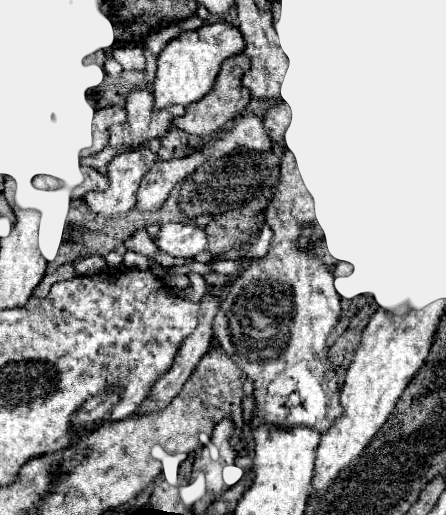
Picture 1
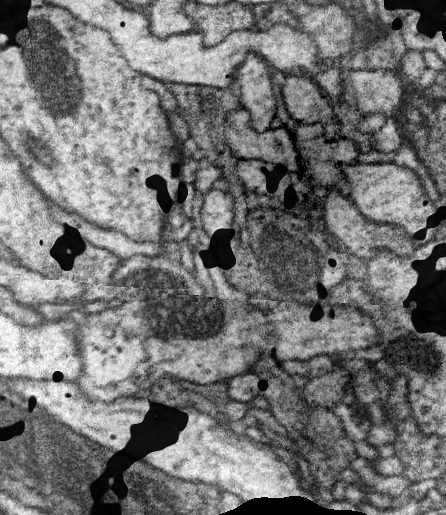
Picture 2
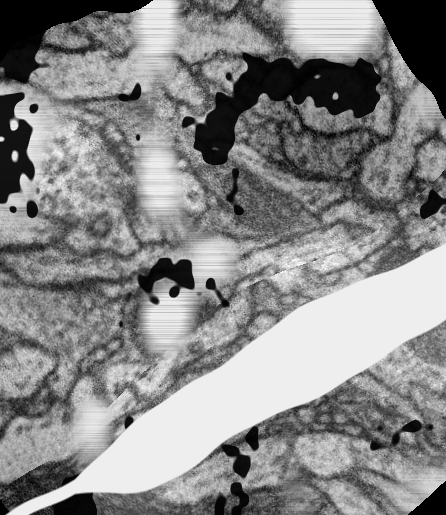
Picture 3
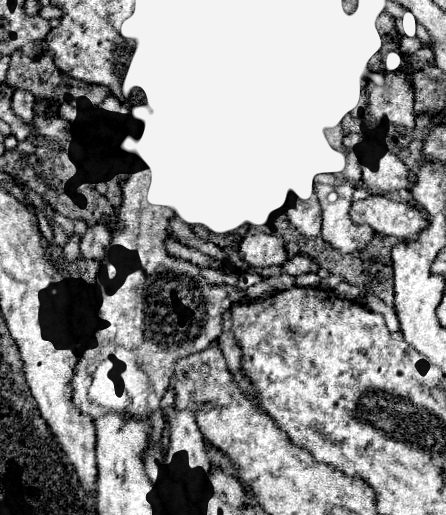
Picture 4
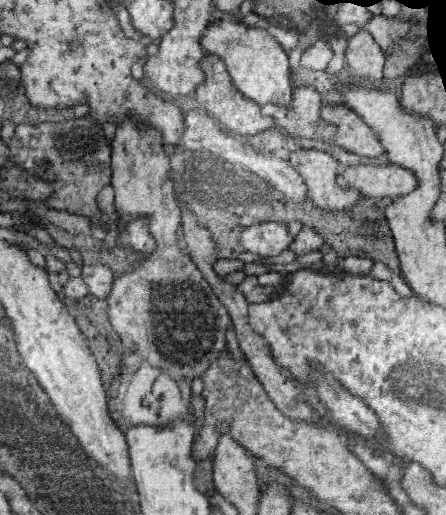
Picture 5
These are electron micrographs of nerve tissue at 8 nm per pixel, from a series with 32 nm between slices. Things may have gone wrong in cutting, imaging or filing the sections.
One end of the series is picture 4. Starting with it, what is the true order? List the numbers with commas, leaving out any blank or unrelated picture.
4, 2, 1, 5, 3

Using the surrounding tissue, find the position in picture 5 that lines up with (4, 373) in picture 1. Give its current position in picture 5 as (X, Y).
(441, 373)

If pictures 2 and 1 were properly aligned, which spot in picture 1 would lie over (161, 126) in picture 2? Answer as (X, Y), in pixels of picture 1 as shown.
(87, 284)

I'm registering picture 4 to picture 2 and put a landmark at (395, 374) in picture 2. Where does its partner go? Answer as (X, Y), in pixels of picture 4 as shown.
(114, 96)

